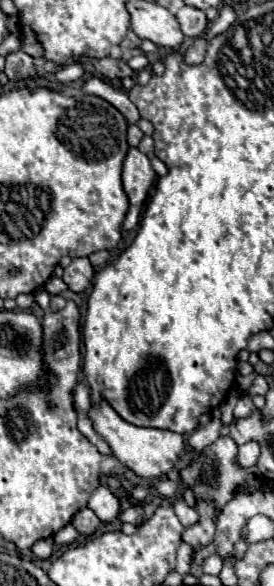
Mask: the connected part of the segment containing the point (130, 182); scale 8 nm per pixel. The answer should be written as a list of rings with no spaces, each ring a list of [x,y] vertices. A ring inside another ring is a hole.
[[[130,148],[122,166],[122,182],[130,200],[130,208],[122,224],[124,230],[132,230],[138,224],[142,206],[146,202],[148,190],[152,188],[154,180],[156,180],[156,172],[152,170],[148,156],[142,154],[138,148]]]

